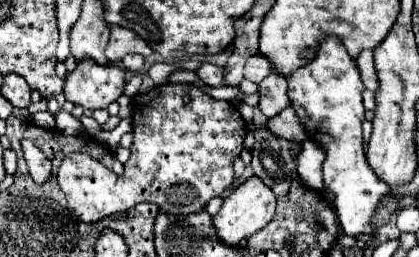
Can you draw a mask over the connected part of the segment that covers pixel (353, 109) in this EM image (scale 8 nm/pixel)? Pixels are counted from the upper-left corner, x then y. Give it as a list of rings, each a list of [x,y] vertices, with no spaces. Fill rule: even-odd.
[[[327,35],[325,39],[321,39],[321,45],[317,45],[313,59],[293,71],[287,81],[291,107],[301,119],[307,137],[325,151],[323,185],[335,195],[333,209],[343,231],[347,235],[373,233],[373,227],[369,225],[371,215],[377,209],[379,199],[389,193],[389,189],[385,183],[379,181],[379,177],[369,169],[369,163],[365,161],[361,137],[361,123],[365,121],[365,85],[361,81],[357,61],[347,53],[337,37]]]

